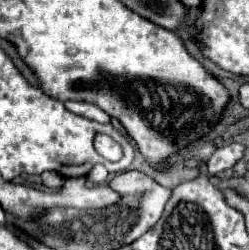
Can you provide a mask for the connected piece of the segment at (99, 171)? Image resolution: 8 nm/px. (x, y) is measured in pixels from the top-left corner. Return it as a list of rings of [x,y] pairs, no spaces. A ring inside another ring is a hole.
[[[95,165],[95,167],[91,169],[91,173],[87,175],[87,179],[89,179],[91,183],[95,183],[95,185],[105,183],[105,181],[107,181],[107,177],[109,177],[109,173],[107,173],[107,169],[105,169],[103,165]]]

